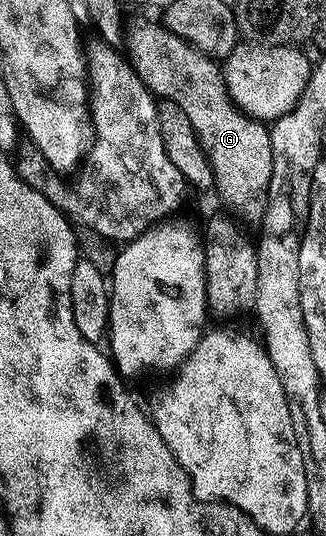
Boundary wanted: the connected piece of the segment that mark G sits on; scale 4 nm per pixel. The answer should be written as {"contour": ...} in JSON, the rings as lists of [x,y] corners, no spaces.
{"contour":[[[142,25],[129,32],[129,58],[136,75],[153,96],[174,101],[189,118],[211,161],[214,187],[223,201],[232,203],[254,223],[259,222],[264,215],[269,173],[273,169],[271,130],[240,110],[228,91],[221,66],[209,54],[165,26],[157,27]]]}

